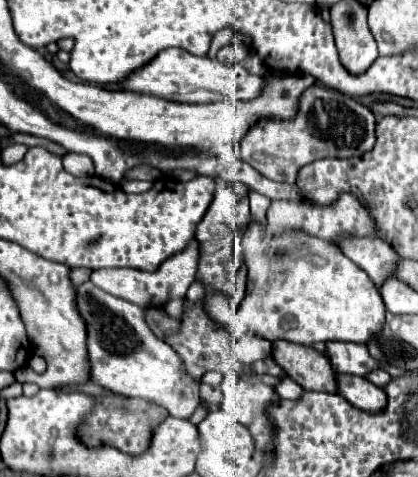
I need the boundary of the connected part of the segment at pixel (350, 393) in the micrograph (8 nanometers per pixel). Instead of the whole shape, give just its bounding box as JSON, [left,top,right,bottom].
[337,373,387,411]

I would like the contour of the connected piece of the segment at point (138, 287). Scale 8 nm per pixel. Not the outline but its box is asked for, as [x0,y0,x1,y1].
[91,239,199,309]

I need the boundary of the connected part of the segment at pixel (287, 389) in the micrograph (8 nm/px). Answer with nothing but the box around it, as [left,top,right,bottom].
[273,375,303,399]

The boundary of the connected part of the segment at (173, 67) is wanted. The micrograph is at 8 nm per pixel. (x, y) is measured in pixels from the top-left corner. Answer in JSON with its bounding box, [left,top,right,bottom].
[121,49,263,103]

